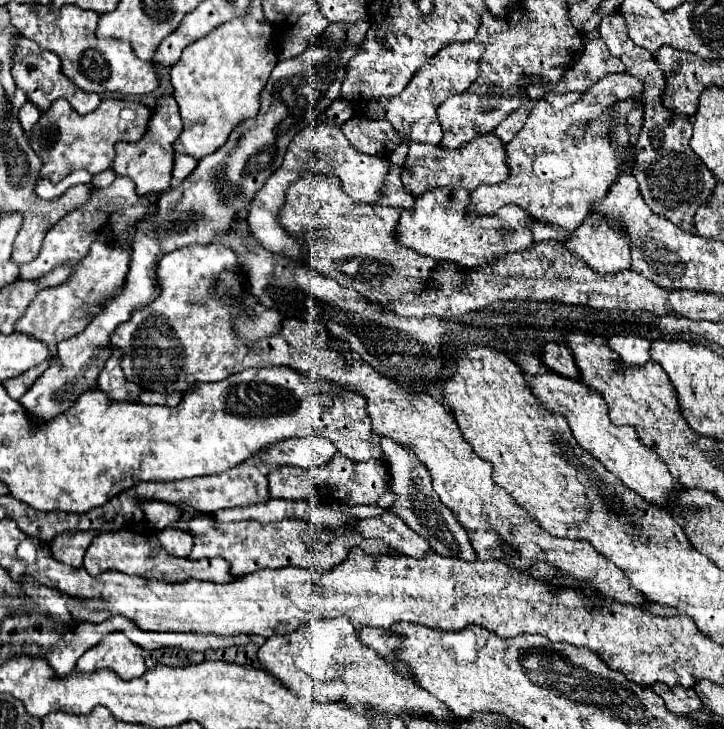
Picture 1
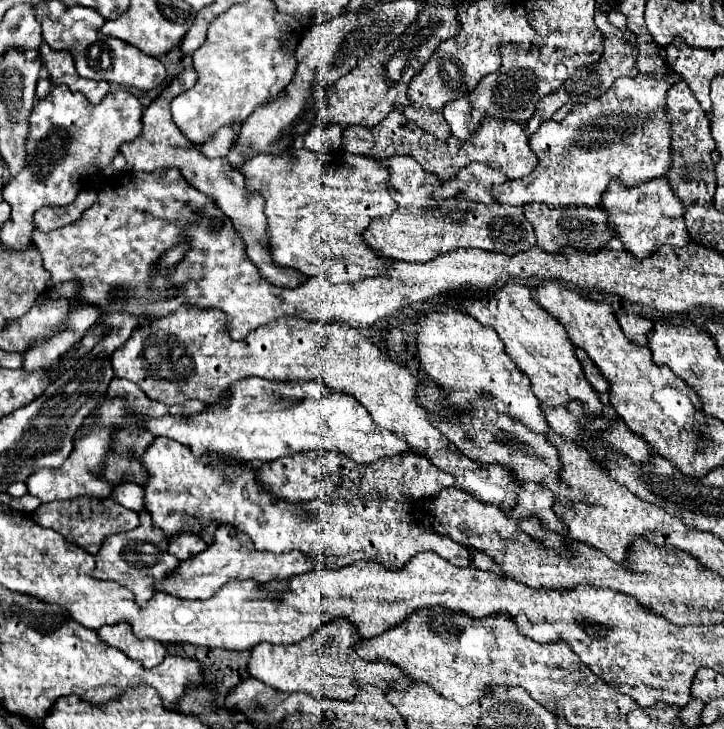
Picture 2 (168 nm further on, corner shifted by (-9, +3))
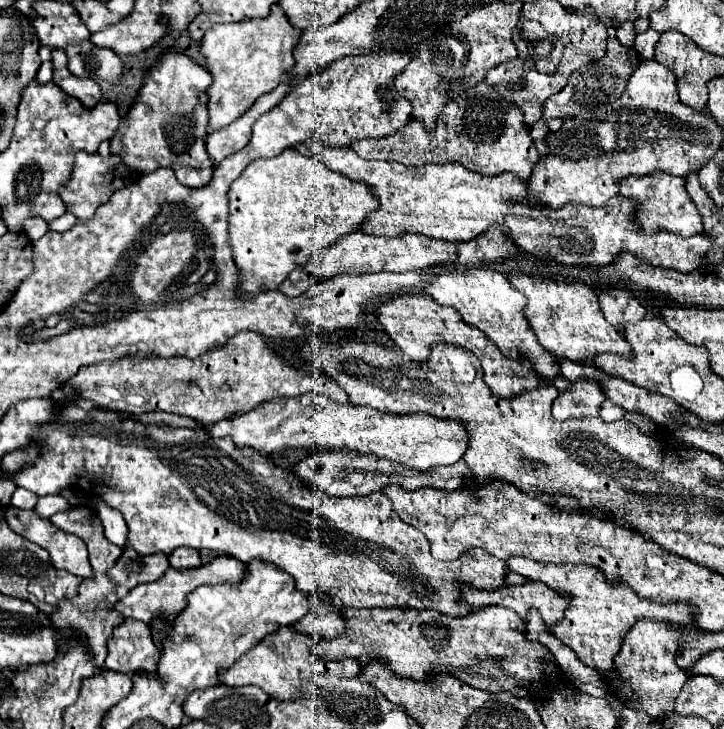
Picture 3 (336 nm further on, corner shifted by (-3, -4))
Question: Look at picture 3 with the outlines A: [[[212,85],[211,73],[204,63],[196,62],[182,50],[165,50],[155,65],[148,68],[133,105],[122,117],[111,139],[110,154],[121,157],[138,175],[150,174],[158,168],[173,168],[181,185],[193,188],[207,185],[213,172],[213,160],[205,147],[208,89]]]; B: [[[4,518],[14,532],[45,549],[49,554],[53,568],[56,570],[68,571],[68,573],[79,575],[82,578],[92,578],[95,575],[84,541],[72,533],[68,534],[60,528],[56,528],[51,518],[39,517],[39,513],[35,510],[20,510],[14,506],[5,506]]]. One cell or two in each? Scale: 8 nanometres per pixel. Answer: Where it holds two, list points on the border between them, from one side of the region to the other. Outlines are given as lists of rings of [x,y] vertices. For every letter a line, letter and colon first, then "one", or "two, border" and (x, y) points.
A: one
B: one

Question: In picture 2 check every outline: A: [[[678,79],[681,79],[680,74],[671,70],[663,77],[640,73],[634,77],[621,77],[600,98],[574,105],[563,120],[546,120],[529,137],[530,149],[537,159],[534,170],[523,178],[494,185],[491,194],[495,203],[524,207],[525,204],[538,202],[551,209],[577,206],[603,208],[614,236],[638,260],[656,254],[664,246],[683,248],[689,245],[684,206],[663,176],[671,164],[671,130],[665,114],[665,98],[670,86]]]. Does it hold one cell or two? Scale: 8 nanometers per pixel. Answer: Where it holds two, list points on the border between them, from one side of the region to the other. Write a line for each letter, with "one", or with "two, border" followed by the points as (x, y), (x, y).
A: two, border (662, 176), (658, 175), (634, 186), (623, 185), (613, 180), (601, 195), (599, 206)

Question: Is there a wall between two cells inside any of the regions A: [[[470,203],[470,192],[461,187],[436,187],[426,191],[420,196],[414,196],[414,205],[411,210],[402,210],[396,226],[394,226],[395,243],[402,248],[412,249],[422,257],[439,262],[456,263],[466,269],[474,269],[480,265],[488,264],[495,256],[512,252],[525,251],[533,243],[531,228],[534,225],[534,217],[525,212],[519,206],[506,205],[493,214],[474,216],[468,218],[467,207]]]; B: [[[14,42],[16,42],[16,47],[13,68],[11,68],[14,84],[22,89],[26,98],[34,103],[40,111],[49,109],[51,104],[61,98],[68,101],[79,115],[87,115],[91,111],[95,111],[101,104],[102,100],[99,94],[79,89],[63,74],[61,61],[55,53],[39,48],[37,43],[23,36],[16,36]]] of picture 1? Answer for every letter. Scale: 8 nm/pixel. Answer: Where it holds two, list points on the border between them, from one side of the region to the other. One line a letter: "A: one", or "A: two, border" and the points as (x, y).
A: one
B: one

